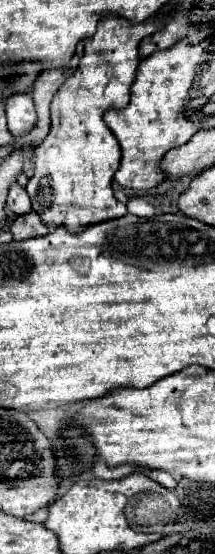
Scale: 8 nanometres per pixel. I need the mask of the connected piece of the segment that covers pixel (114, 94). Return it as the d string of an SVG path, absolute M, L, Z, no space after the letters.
M106 16L98 22L98 30L92 38L84 42L84 56L80 60L78 70L66 78L62 88L56 92L52 100L52 126L44 142L34 148L34 176L28 180L28 194L32 200L32 210L36 210L48 226L66 226L78 230L84 228L86 224L96 224L102 220L118 218L127 214L126 204L118 202L112 192L112 178L114 172L118 170L120 164L120 148L118 140L114 140L114 134L110 128L104 124L102 114L110 108L126 108L130 102L130 86L136 78L136 70L140 66L140 56L138 56L138 46L144 36L158 32L164 28L162 16L152 16L144 22L130 24L130 20L122 16Z

